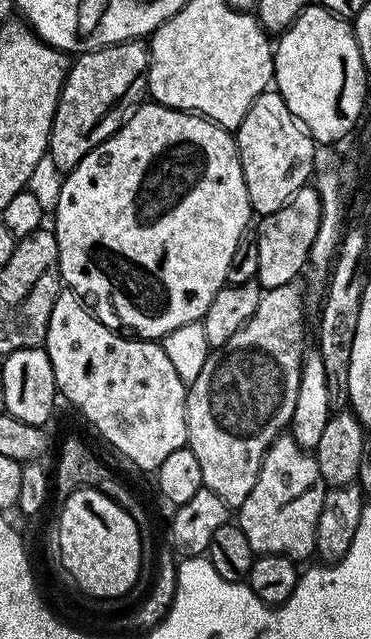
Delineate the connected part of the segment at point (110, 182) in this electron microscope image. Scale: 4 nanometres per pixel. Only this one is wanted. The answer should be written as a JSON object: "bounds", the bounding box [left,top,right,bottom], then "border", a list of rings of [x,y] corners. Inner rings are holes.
{"bounds":[54,102,253,342],"border":[[[144,102],[133,111],[116,133],[106,138],[106,142],[102,142],[94,150],[90,150],[90,154],[86,154],[86,158],[82,158],[82,162],[78,162],[78,166],[74,166],[71,172],[63,177],[61,196],[54,213],[54,231],[58,238],[60,255],[60,278],[71,291],[86,302],[87,307],[106,327],[142,340],[160,342],[166,334],[170,334],[170,330],[178,330],[178,326],[203,321],[206,310],[210,310],[210,302],[214,302],[218,290],[228,283],[230,258],[234,258],[234,250],[238,250],[240,241],[249,231],[248,219],[253,219],[253,216],[233,133],[204,116],[179,112],[177,108],[167,108],[164,104]]]}

